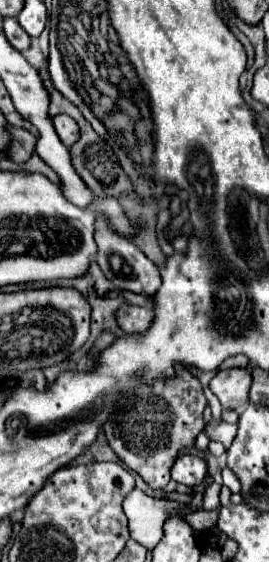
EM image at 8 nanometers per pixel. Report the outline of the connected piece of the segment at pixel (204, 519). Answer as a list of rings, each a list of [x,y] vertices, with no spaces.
[[[194,510],[192,514],[188,514],[186,516],[186,522],[194,528],[194,530],[198,530],[198,532],[202,532],[202,530],[208,530],[208,528],[214,528],[216,526],[216,520],[218,520],[218,510],[212,510],[212,512],[208,512],[208,510]]]

